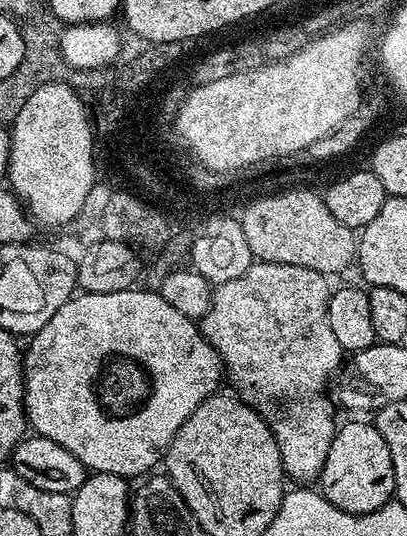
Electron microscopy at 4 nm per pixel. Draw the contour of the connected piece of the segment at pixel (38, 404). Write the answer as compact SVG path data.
M145 289L77 294L65 301L29 343L23 352L27 426L70 449L92 473L133 477L151 472L186 417L221 390L220 379L222 383L226 375L224 362L201 333L197 320L178 313L160 292Z

